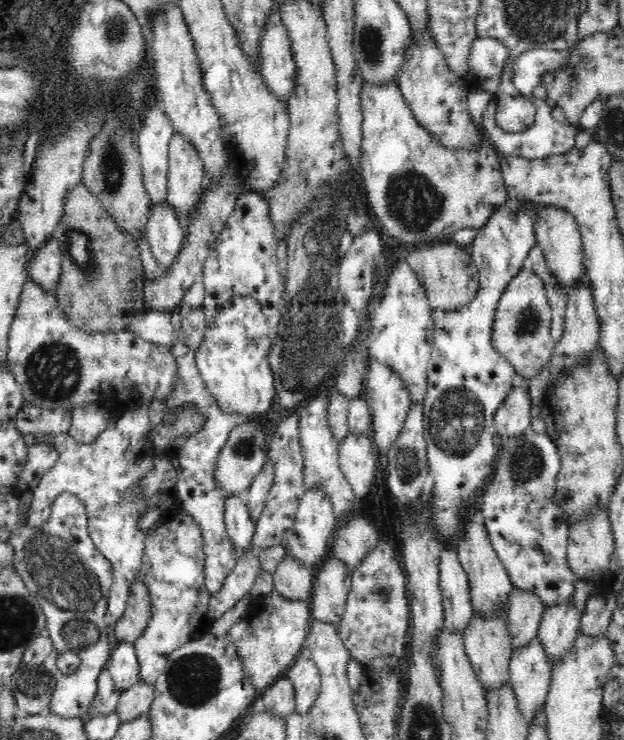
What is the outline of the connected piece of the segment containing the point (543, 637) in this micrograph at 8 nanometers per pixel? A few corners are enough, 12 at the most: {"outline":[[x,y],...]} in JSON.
{"outline":[[572,596],[544,609],[537,638],[552,665],[581,628]]}

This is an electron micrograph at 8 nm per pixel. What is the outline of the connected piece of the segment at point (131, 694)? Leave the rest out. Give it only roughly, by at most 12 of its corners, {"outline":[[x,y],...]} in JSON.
{"outline":[[140,679],[120,695],[116,713],[130,722],[148,713],[155,685]]}

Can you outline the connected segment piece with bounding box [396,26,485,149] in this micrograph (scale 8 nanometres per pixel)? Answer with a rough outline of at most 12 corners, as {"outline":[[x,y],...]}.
{"outline":[[429,26],[413,34],[396,83],[444,147],[477,147],[463,79]]}

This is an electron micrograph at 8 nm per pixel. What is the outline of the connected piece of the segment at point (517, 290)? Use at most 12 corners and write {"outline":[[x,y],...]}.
{"outline":[[527,264],[501,296],[492,345],[531,379],[556,343],[544,283]]}

